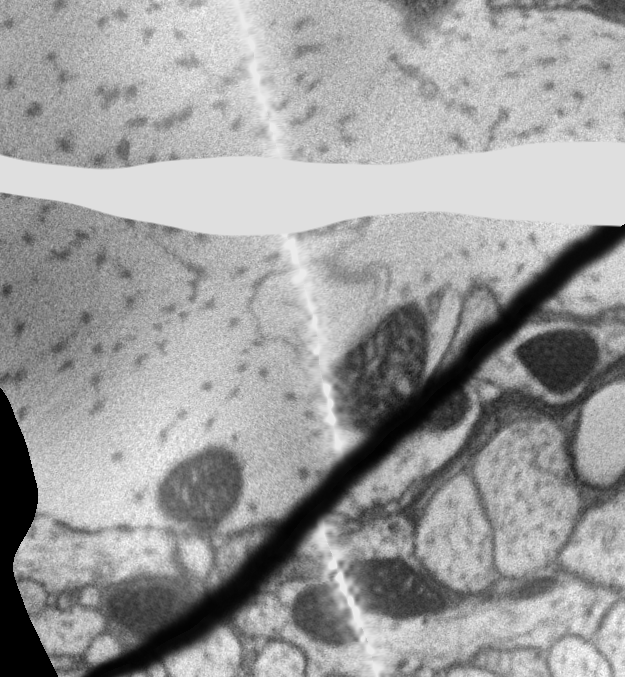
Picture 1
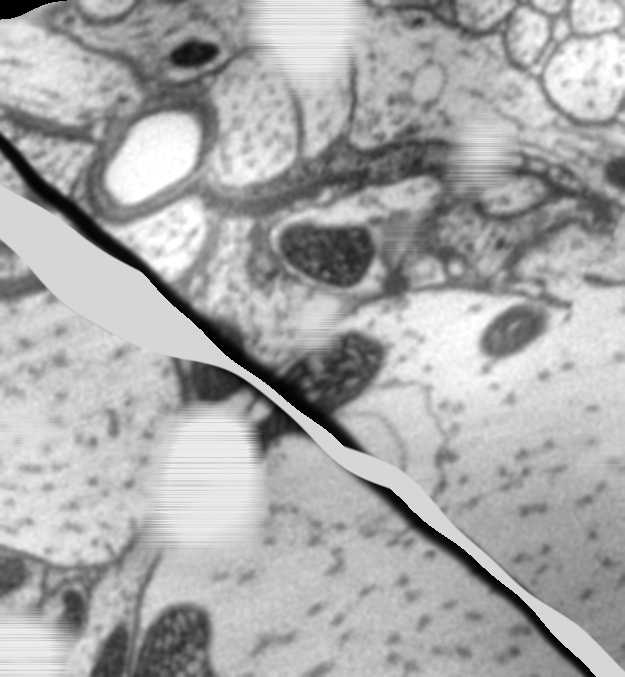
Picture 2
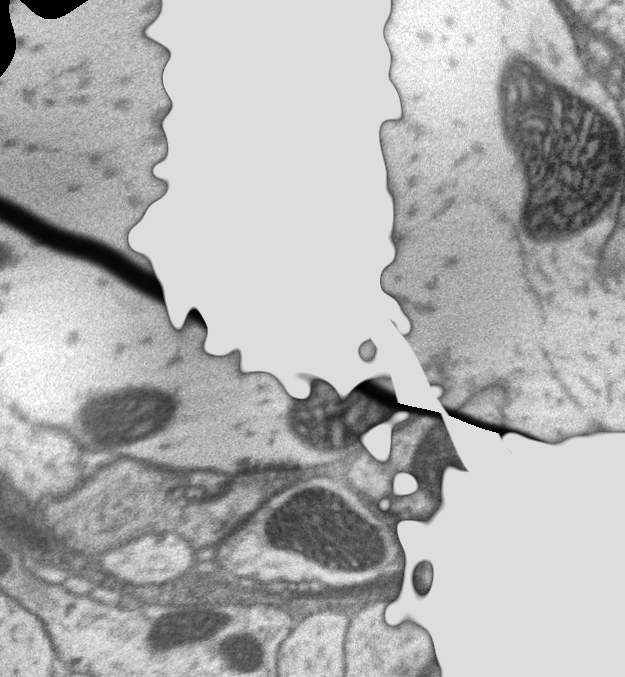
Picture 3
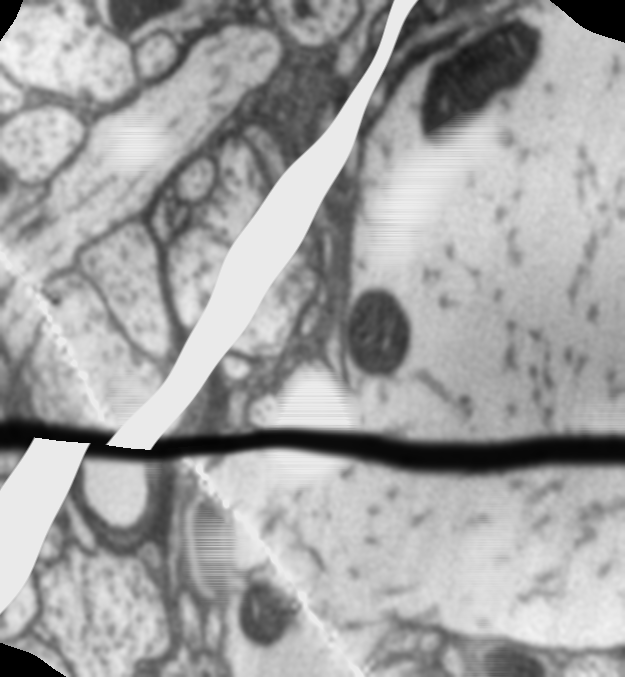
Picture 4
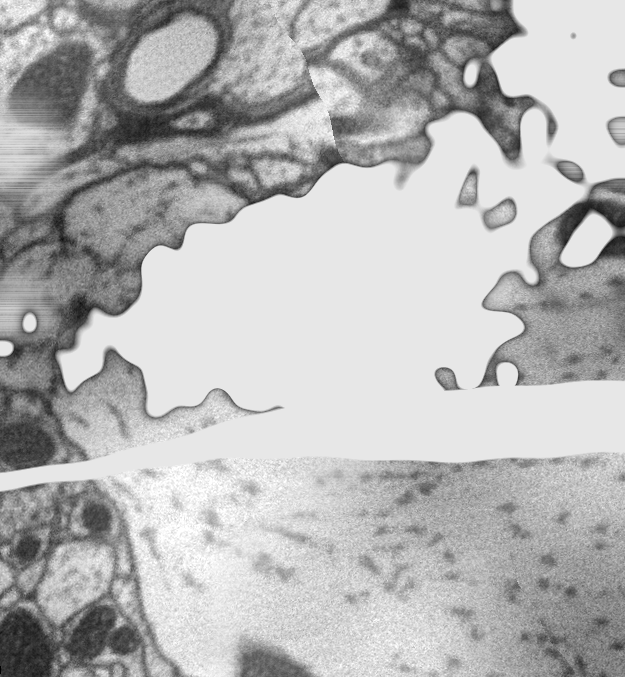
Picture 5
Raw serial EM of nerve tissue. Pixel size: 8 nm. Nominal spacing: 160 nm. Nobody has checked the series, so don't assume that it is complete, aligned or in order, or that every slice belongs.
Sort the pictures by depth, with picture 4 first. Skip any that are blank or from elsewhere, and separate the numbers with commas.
4, 5, 1, 3, 2

